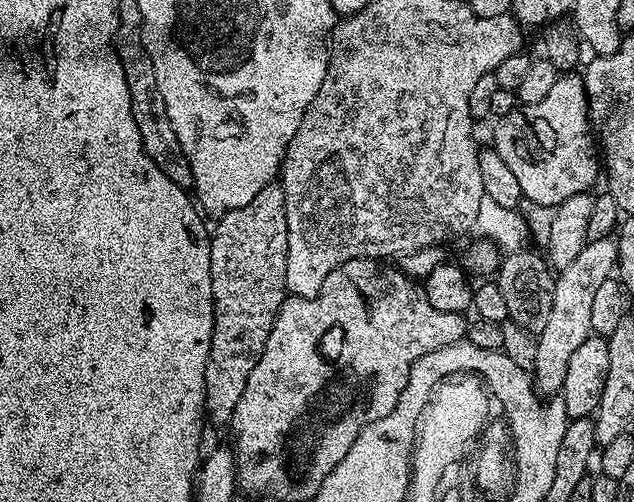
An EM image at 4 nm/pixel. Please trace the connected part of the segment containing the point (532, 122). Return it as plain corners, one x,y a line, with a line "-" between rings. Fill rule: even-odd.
564,73
553,84
553,92
532,106
520,105
498,119
494,150
517,175
525,198
557,207
569,196
585,194
601,178
601,158
587,109
587,93
578,73

